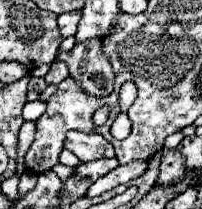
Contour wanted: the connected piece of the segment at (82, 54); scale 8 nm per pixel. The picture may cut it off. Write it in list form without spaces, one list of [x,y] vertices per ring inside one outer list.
[[[101,40],[75,44],[73,50],[59,54],[57,60],[69,64],[69,74],[87,94],[107,96],[113,92],[113,70],[101,52]]]

